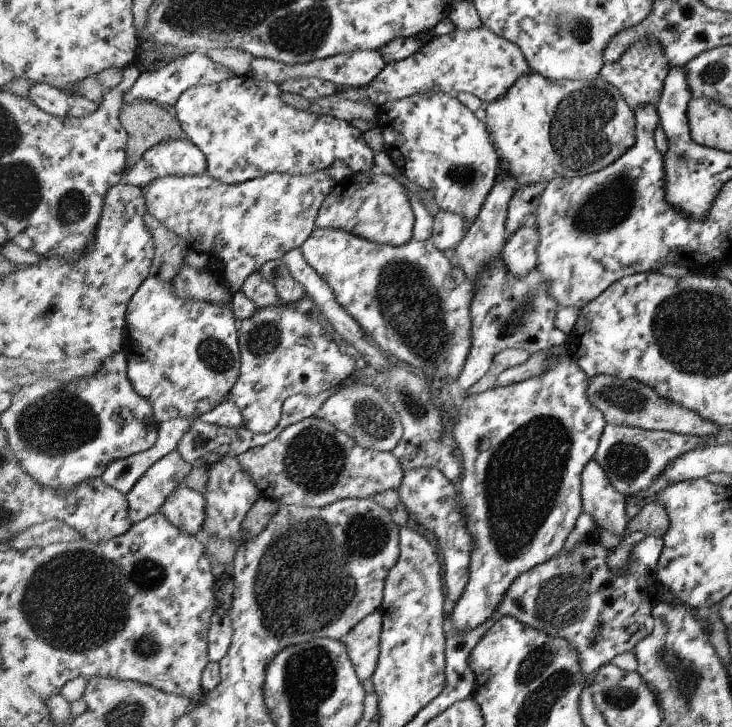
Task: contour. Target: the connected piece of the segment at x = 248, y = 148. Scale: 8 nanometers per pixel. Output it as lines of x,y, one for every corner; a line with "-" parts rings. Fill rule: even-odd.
249,74
232,75
222,83
201,83
190,88
175,105
177,118
191,139
206,155
209,174
230,185
244,183
271,173
309,176
328,169
340,160
353,173
371,172
376,154
364,140
364,133
348,121
329,115
318,115
282,102
280,85
258,81

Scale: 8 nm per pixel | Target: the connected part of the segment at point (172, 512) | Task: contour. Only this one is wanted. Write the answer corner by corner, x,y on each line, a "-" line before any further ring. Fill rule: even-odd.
182,484
164,504
161,512
183,532
195,535
204,530
207,520
205,494

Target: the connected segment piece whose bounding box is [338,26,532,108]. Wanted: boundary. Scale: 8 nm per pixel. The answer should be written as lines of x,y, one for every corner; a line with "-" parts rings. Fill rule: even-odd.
484,26
473,30
455,29
443,36
432,36
409,59
388,63
369,86
342,86
343,90
338,95
351,100
369,99
380,108
385,103
410,97
415,93
444,92
454,98
460,93
471,93
490,105
502,99
517,80
527,76
531,69
518,45
497,36

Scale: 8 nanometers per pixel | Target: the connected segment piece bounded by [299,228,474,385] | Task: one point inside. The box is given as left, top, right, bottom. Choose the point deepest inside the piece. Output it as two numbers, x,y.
403,297

